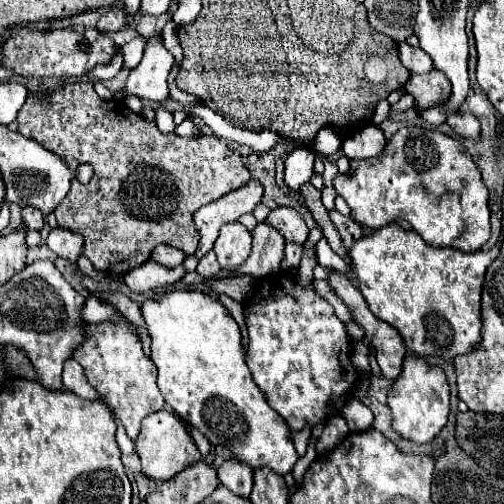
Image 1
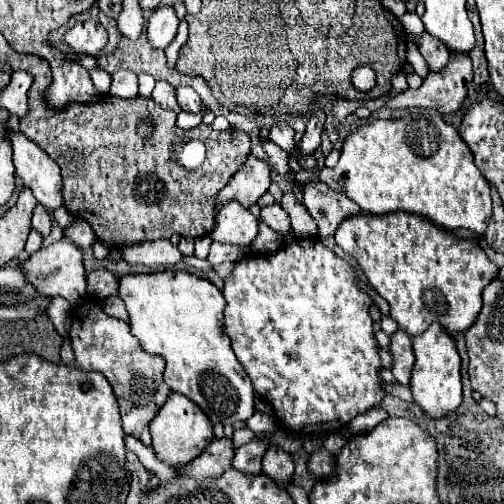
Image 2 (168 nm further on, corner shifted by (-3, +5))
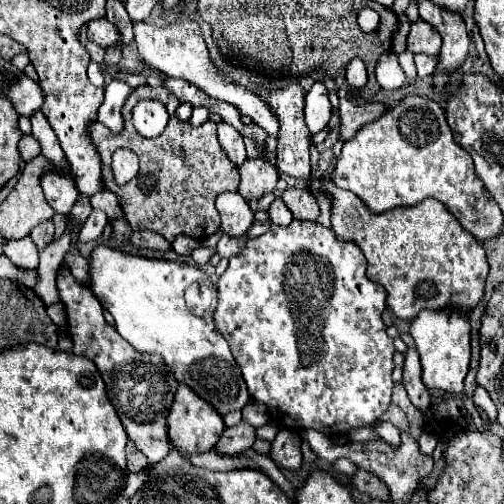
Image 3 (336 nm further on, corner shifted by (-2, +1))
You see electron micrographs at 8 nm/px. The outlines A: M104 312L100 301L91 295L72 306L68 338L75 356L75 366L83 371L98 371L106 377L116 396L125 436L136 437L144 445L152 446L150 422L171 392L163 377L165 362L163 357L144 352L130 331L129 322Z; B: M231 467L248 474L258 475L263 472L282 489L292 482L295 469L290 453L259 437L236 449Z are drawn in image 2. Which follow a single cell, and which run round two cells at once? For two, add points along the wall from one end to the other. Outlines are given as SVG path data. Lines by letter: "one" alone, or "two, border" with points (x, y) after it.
A: one
B: two, border (269, 444), (261, 459), (262, 471)

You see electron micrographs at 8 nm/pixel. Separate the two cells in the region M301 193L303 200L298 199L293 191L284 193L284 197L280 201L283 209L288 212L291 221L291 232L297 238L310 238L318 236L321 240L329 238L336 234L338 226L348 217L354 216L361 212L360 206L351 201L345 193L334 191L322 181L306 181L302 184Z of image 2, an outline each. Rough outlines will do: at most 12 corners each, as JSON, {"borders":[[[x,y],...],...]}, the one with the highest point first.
{"borders":[[[306,181],[304,206],[321,240],[361,212],[345,193]],[[292,192],[280,201],[290,216],[292,234],[303,239],[317,236],[318,227]]]}

